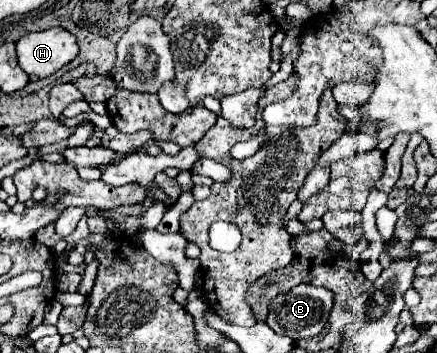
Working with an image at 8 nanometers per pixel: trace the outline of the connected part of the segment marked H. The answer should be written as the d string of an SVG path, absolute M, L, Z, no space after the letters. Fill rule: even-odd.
M61 27L27 33L17 41L21 69L37 79L47 79L55 71L63 69L77 57L77 53L79 47L75 37Z

